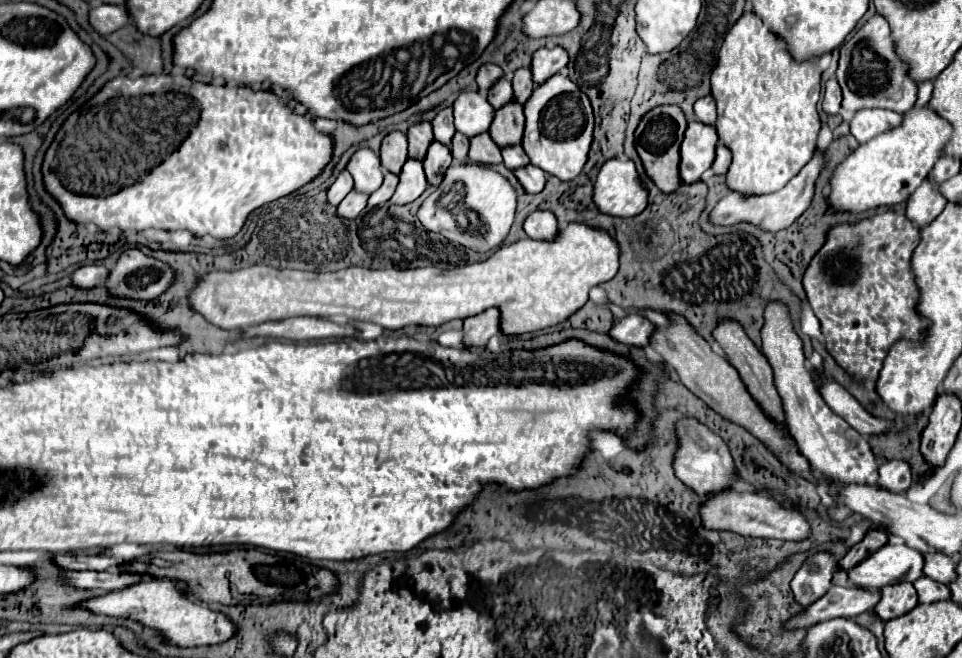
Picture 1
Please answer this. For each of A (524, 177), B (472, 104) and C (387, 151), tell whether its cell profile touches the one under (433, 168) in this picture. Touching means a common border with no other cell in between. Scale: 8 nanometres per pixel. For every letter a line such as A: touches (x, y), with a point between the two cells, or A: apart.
A: apart
B: apart
C: apart

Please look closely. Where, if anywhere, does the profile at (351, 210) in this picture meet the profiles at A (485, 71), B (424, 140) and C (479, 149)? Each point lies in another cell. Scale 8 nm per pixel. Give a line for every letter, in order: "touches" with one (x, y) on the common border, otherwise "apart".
A: apart
B: apart
C: apart

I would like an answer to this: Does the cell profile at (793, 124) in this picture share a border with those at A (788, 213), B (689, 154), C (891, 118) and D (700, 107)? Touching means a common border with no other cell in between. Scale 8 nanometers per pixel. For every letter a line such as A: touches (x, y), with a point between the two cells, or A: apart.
A: touches (776, 189)
B: touches (716, 132)
C: apart
D: touches (715, 107)

